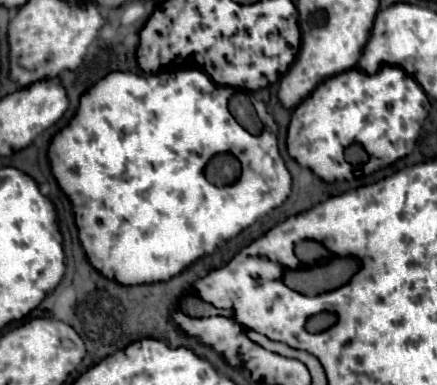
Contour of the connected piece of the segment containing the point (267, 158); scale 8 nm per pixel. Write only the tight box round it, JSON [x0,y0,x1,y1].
[48,69,290,285]

